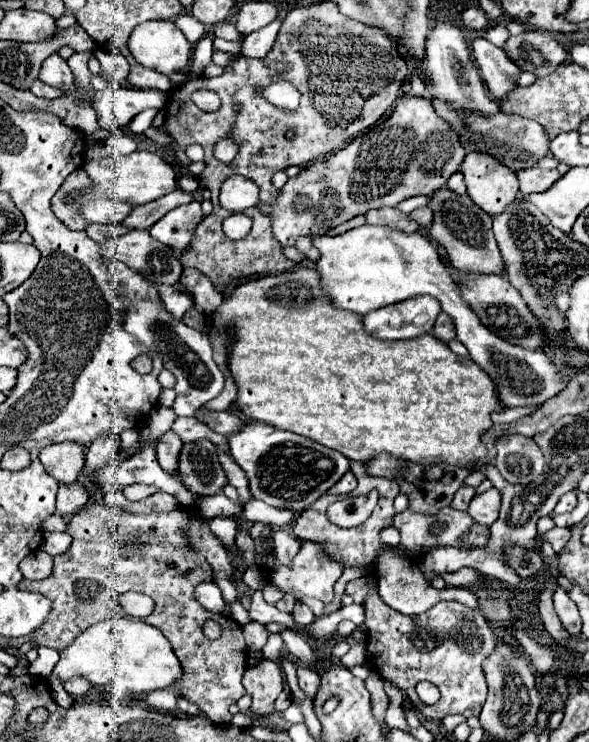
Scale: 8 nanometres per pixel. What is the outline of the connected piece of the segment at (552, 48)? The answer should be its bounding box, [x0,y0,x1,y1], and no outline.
[503,30,567,78]

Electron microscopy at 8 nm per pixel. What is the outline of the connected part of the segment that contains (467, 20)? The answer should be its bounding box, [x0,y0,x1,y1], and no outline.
[461,8,489,30]

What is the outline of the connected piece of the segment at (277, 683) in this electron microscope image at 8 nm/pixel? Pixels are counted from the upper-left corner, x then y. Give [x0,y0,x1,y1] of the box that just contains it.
[242,660,283,716]

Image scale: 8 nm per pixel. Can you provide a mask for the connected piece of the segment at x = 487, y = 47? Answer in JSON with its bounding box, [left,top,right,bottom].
[471,38,521,98]

